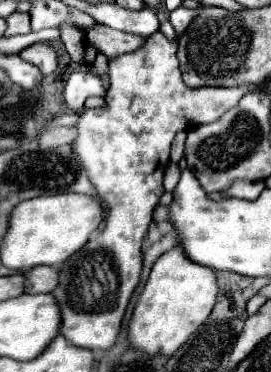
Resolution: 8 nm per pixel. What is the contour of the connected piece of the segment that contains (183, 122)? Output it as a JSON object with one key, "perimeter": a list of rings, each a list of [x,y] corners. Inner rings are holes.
{"perimeter":[[[155,32],[147,42],[131,54],[123,54],[109,62],[111,88],[105,94],[105,106],[85,110],[77,122],[77,138],[73,140],[73,154],[79,158],[83,170],[89,176],[89,182],[95,186],[99,200],[105,206],[105,228],[97,236],[75,252],[65,264],[59,266],[59,284],[51,292],[61,308],[61,330],[71,344],[87,350],[109,350],[115,344],[115,338],[121,330],[121,320],[127,310],[129,298],[139,284],[141,272],[141,246],[151,224],[153,208],[157,206],[163,194],[163,172],[169,158],[169,148],[177,132],[191,130],[207,122],[215,122],[227,110],[235,108],[243,94],[253,88],[189,88],[179,70],[177,62],[177,44],[169,42],[161,32]],[[93,286],[99,286],[101,296],[97,298]]]}

